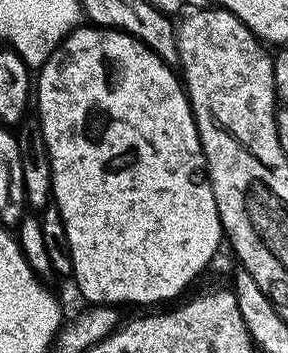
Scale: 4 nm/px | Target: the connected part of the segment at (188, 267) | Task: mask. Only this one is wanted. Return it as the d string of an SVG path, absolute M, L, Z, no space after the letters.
M78 27L65 38L63 47L56 49L49 56L47 63L42 65L35 77L35 113L39 118L39 124L43 139L46 143L46 150L49 152L50 167L53 172L53 189L52 200L55 202L57 209L61 212L61 218L65 224L67 231L67 243L71 247L71 259L73 260L72 280L77 280L77 289L86 297L90 306L111 305L116 307L124 307L123 305L153 305L149 307L157 307L160 301L169 301L172 297L177 297L209 264L213 261L213 256L217 253L217 248L223 245L223 230L221 220L219 219L219 211L215 203L215 195L213 188L209 182L209 175L205 168L205 157L201 153L201 140L199 139L199 131L197 130L197 120L193 117L193 106L189 104L189 94L186 93L182 78L175 72L174 66L169 65L163 59L159 59L159 55L155 55L144 43L134 39L130 33L122 33L120 29L107 29L104 27Z

